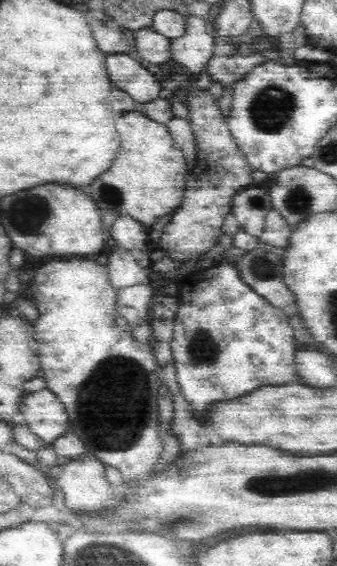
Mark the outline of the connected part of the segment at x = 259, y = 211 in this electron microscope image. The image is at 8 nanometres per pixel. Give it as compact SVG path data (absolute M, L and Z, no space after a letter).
M243 187L230 197L230 219L234 221L233 224L256 238L256 235L261 235L260 231L262 231L262 223L264 223L268 207L254 205L252 199L254 199L255 190L256 187Z

